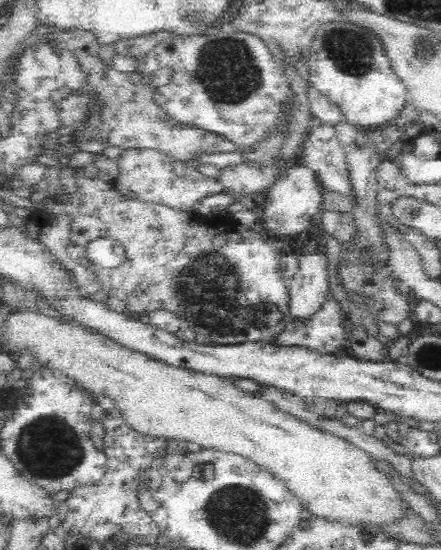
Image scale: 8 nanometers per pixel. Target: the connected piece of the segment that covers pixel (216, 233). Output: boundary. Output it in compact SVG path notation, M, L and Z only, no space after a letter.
M108 183L100 188L101 199L97 201L92 194L84 194L80 196L78 189L65 189L68 195L68 202L70 203L70 210L66 213L70 221L70 242L67 246L67 253L77 261L87 262L85 250L87 244L97 238L103 236L119 240L125 248L125 259L119 267L104 268L91 266L93 271L97 274L97 281L100 282L100 296L119 308L121 312L132 318L146 318L146 315L154 310L167 310L173 312L194 335L194 340L204 345L230 345L230 344L244 344L244 342L267 342L271 341L280 335L284 328L293 319L288 308L289 294L288 284L282 276L281 258L286 256L291 247L284 239L270 233L270 232L254 232L254 224L248 230L230 230L228 226L222 224L208 224L208 222L196 222L192 220L192 212L181 211L180 209L172 208L163 204L142 202L136 199L128 199L120 192L117 192L112 184Z

